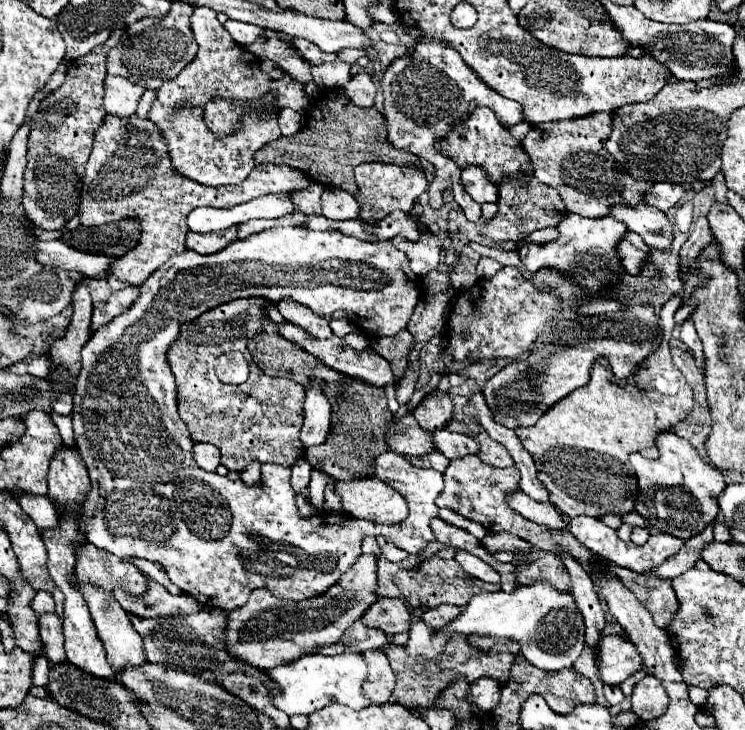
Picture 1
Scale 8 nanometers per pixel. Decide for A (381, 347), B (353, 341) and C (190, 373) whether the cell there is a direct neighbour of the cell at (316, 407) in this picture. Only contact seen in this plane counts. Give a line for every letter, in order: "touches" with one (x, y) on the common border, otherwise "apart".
A: apart
B: apart
C: touches (303, 421)

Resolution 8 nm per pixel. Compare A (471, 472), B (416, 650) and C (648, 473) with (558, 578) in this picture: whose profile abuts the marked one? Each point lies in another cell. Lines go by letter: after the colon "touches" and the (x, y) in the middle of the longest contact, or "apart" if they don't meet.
A: touches (547, 550)
B: touches (546, 582)
C: apart

